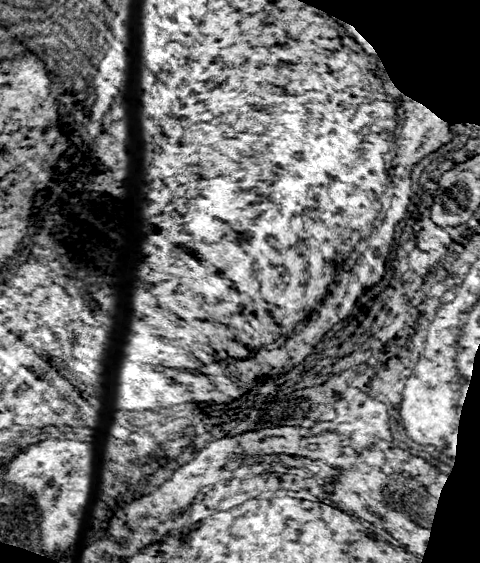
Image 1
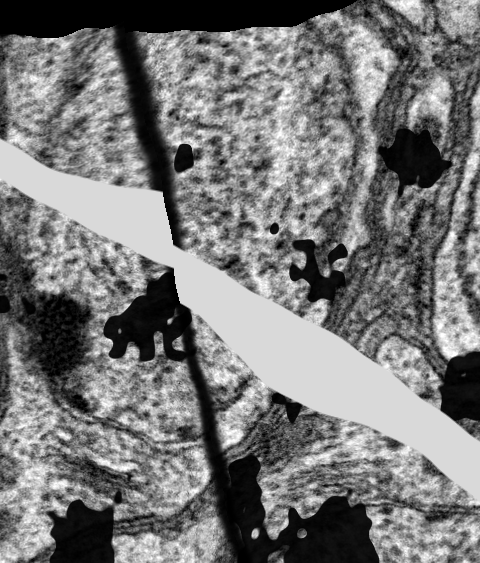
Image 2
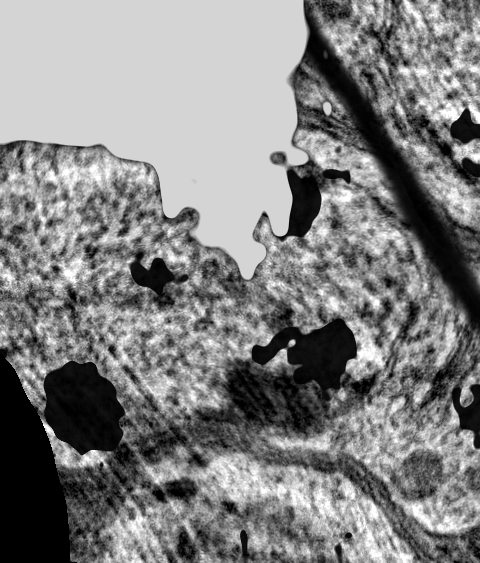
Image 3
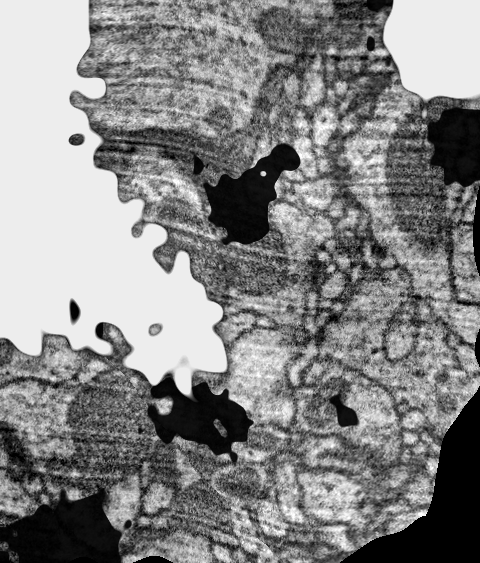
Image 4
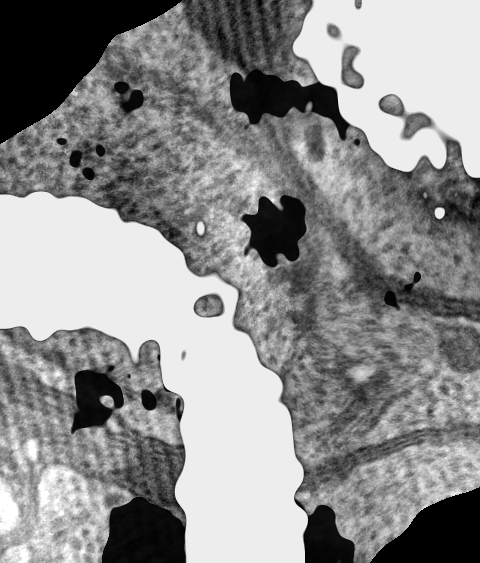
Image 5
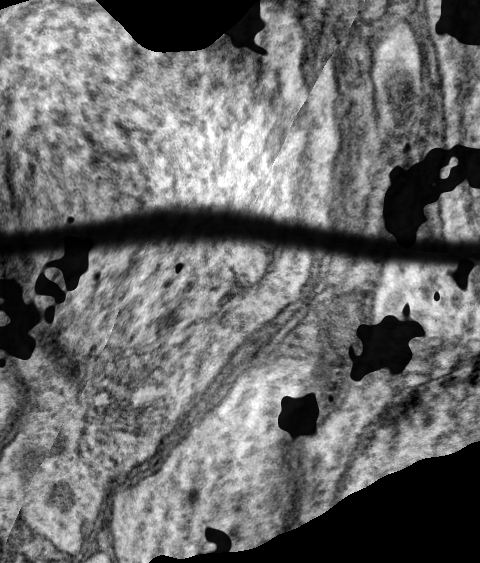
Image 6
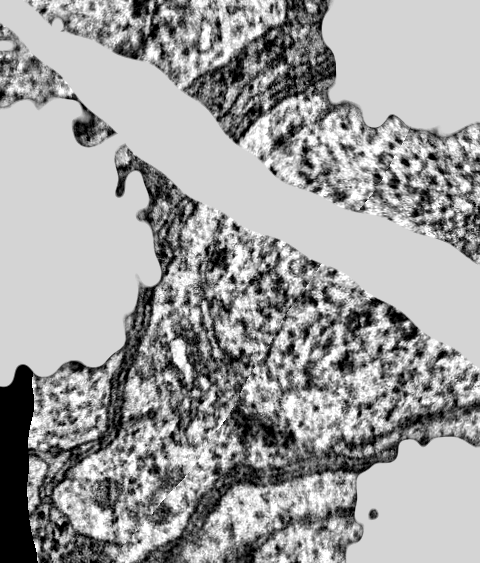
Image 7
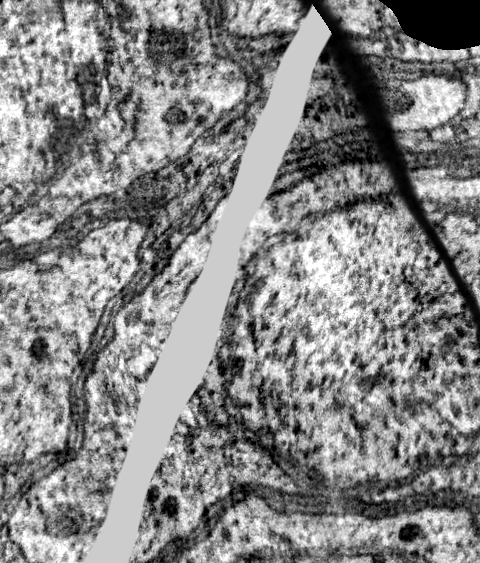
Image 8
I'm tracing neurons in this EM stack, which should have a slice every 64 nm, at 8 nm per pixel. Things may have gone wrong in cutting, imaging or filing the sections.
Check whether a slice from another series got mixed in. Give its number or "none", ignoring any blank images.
4

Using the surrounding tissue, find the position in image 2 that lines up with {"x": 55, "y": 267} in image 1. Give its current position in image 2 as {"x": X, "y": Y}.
{"x": 33, "y": 381}

